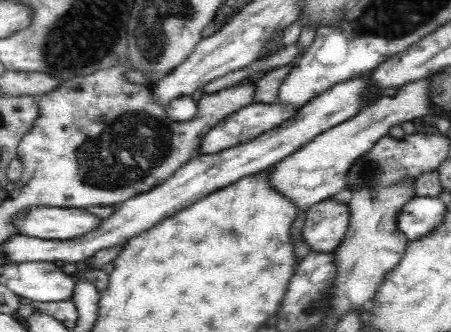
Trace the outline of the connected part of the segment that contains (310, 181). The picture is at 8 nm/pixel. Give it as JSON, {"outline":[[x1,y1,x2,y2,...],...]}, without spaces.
{"outline":[[421,79,411,82,399,88,399,93,394,97,382,96,371,107,360,111,357,115,345,120,342,124,315,136,299,151,293,152,291,156,283,158,276,163,276,169,269,181,277,187,278,192,283,193,294,201,299,208,299,218,292,228,293,253,295,253,295,268,310,253,310,249,301,237,303,224,306,220,308,208,319,201,327,200,338,192,347,189,347,171,355,160,367,154,375,142,385,134,389,134,389,128,395,124,421,118,431,113,430,104,430,82,429,79]]}

